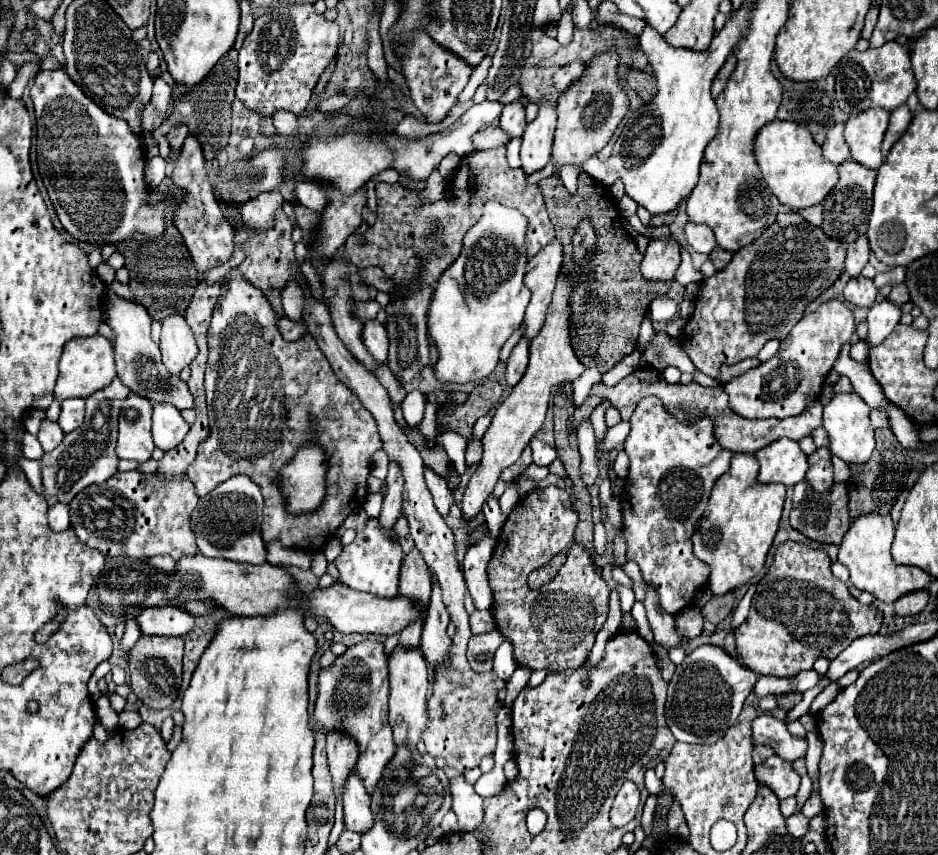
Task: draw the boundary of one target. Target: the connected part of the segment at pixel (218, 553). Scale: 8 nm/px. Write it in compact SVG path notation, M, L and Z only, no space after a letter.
M237 475L227 483L221 483L211 493L199 499L193 515L191 529L195 533L197 547L207 557L221 557L239 563L265 563L265 543L261 539L261 517L263 517L263 495L251 479Z

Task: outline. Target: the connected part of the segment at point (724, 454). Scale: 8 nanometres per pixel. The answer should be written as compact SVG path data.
M643 397L629 421L631 433L623 447L631 467L619 497L629 545L627 559L641 567L643 579L659 593L661 607L677 615L693 605L695 593L709 581L707 563L695 559L691 551L691 531L707 507L715 479L727 471L733 453L719 447L711 419L683 425L667 415L655 397Z

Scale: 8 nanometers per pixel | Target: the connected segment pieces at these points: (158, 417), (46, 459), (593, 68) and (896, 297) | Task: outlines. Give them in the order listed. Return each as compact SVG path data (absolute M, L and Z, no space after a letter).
M153 403L153 441L163 451L175 449L187 435L189 425L169 403Z
M115 377L109 387L93 393L87 399L85 423L63 437L63 441L41 459L41 475L45 497L57 497L59 503L69 503L79 491L87 485L105 483L111 475L117 473L119 457L115 453L117 443L117 417L127 395L127 387Z
M615 49L595 53L587 63L583 75L567 87L559 95L557 101L557 131L553 143L553 161L557 163L583 163L593 153L601 151L619 123L623 121L625 113L629 111L629 97L627 91L619 83L619 53Z
M895 285L895 287L893 287L893 291L889 293L889 299L891 299L891 301L895 301L895 303L899 303L899 305L903 305L903 303L911 301L909 291L907 291L907 287L905 287L905 285Z

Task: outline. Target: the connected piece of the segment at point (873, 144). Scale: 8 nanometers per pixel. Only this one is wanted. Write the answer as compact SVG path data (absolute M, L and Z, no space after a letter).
M867 109L849 117L845 125L845 141L851 149L851 157L857 163L869 169L879 169L879 165L885 161L881 143L889 125L889 115L891 113L887 109Z

